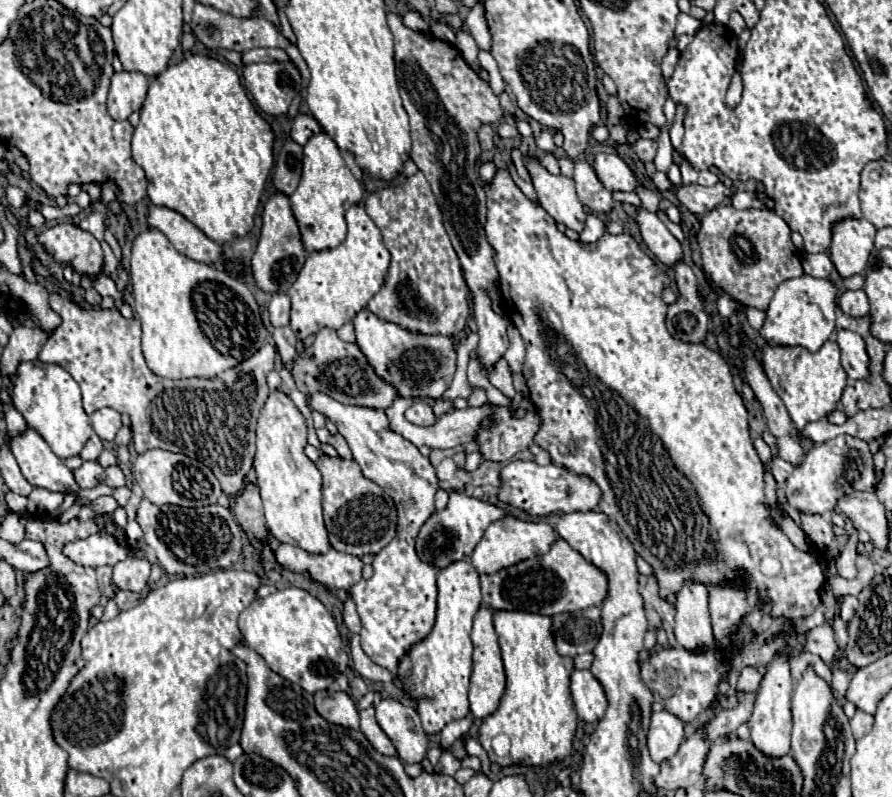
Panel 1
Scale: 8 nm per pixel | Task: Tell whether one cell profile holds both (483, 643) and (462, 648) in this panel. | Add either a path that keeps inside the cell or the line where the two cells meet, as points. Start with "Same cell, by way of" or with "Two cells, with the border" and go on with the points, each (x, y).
Two cells, with the border (471, 713), (468, 698), (470, 678), (473, 672), (473, 642), (471, 633), (474, 618), (478, 610), (484, 606)

